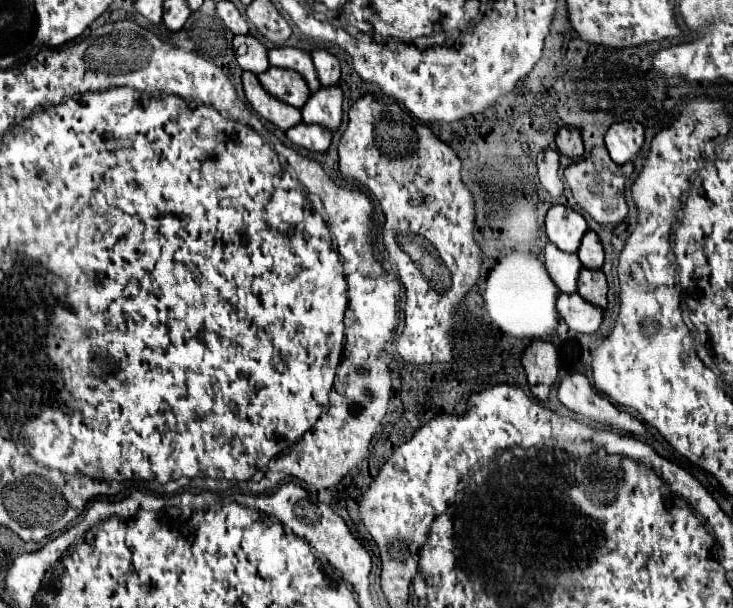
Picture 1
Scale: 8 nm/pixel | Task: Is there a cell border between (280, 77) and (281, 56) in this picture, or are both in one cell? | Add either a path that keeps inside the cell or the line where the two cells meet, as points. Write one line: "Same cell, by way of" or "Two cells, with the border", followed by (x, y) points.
Two cells, with the border (270, 65), (299, 72), (305, 79), (310, 93)

